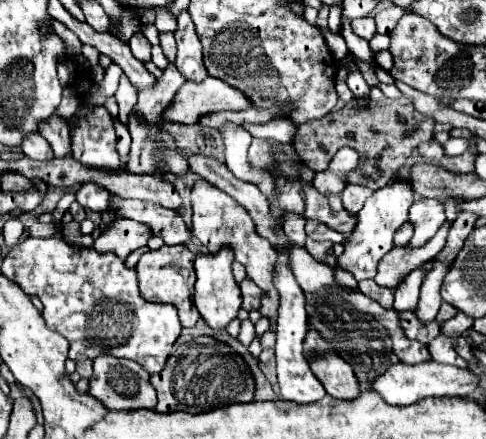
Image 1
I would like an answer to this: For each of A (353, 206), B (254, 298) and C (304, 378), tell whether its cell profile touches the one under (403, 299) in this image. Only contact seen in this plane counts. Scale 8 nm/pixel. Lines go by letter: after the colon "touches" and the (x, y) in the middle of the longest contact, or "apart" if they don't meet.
A: apart
B: apart
C: apart

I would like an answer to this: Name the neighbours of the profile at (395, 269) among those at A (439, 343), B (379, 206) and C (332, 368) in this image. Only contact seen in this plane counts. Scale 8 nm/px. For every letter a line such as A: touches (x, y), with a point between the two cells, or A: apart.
A: apart
B: touches (380, 260)
C: apart

